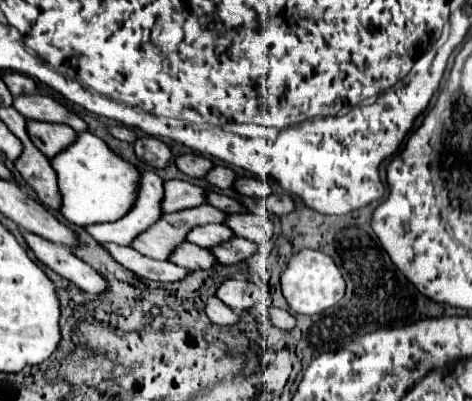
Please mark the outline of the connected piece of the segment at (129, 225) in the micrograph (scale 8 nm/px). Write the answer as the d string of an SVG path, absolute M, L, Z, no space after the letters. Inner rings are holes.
M143 171L141 175L141 189L139 189L139 199L135 201L135 207L121 217L119 221L113 223L97 223L93 227L87 227L87 231L103 243L117 243L117 245L131 245L133 239L141 233L147 231L157 219L161 219L163 211L161 211L161 199L165 197L165 189L163 189L163 179L159 175L155 175L153 171Z

